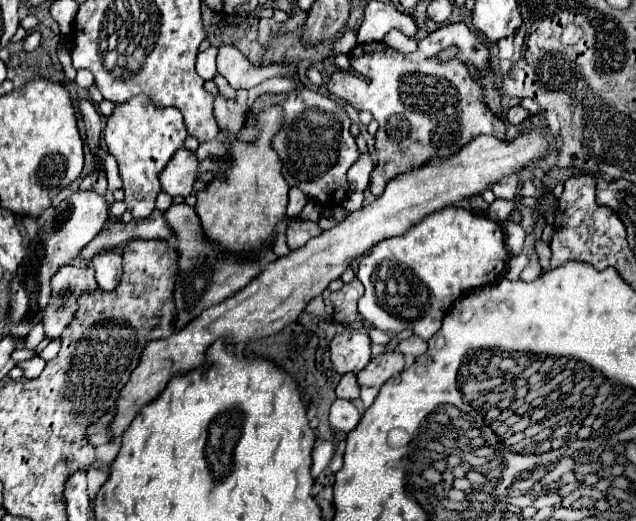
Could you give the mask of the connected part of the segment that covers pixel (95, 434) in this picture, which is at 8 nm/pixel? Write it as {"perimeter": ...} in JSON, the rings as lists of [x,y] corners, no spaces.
{"perimeter":[[[106,413],[104,417],[100,417],[92,425],[88,425],[88,441],[92,441],[94,445],[104,445],[104,443],[112,441],[112,437],[108,433],[110,419],[112,419],[112,413]]]}

